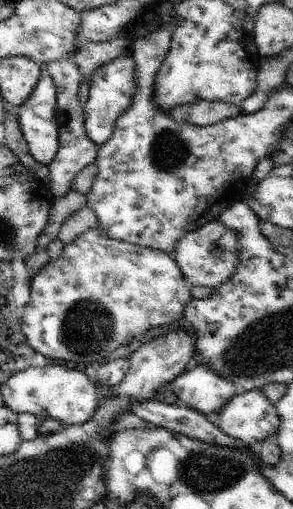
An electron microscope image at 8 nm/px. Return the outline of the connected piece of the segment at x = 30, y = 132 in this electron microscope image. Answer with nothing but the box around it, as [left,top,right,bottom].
[17,65,59,166]

